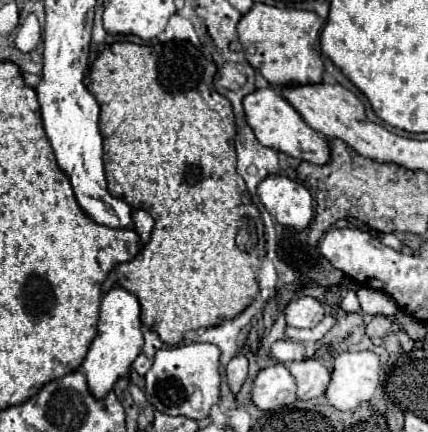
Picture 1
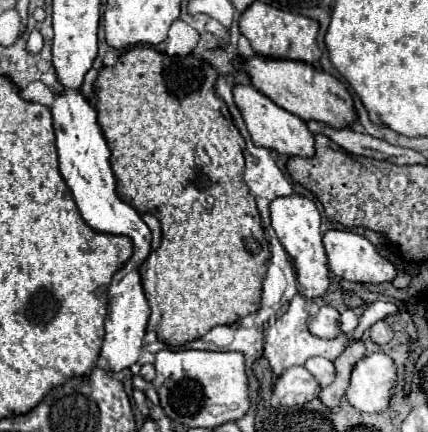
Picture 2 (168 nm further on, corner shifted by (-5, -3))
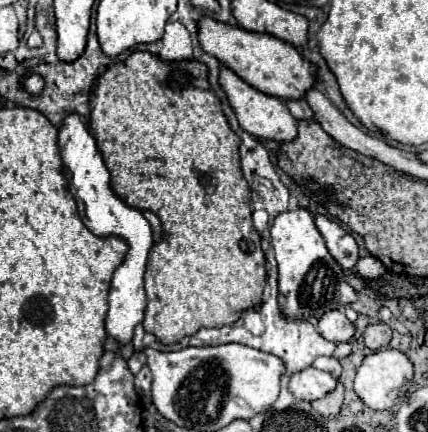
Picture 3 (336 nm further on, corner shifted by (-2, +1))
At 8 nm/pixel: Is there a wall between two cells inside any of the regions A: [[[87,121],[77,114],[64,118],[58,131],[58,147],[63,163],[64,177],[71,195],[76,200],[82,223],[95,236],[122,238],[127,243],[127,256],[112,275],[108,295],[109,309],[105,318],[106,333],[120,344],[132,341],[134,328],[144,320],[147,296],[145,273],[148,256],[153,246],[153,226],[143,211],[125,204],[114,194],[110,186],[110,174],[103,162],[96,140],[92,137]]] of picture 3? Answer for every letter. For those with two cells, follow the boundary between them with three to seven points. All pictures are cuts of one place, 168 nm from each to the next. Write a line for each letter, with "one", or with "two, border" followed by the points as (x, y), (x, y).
A: one

